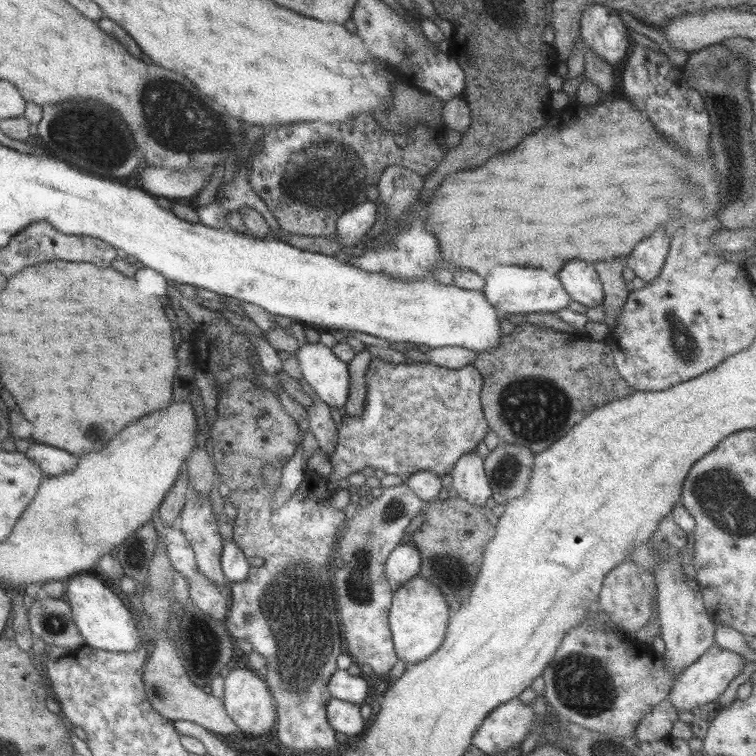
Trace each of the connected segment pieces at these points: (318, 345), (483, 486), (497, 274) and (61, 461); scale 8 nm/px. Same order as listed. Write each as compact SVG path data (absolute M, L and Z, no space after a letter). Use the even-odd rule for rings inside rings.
M321 342L303 344L295 352L299 367L301 368L302 378L305 379L311 390L315 392L317 398L327 406L341 408L345 404L348 396L349 373L347 363L339 360L333 351Z
M467 452L457 459L453 470L451 489L457 492L458 498L465 500L471 506L483 506L491 496L491 488L487 482L483 458L473 452Z
M495 266L489 276L484 276L485 284L481 291L497 314L505 317L521 316L527 312L557 312L567 308L570 296L562 287L556 274L537 268L521 268L521 266Z
M35 442L25 450L24 454L31 458L31 462L37 464L43 476L57 476L69 472L77 464L77 456Z

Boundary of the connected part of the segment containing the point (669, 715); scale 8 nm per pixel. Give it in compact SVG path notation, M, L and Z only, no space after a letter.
M666 697L658 706L642 717L635 727L634 736L639 742L653 742L667 738L671 726L677 720L677 711Z

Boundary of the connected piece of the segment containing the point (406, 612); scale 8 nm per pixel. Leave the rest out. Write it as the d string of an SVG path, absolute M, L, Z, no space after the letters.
M413 576L392 592L388 626L397 659L408 666L431 655L443 641L448 626L450 610L441 592L421 576Z

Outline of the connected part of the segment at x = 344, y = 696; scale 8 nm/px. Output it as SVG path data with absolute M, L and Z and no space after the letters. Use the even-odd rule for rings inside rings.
M336 668L335 672L329 676L327 690L333 698L360 707L367 696L367 682L369 679L362 675L353 676L345 669Z

